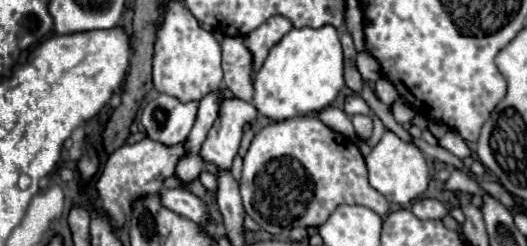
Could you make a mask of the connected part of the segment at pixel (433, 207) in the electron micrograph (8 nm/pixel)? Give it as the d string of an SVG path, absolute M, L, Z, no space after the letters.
M420 199L412 205L412 213L420 219L444 219L448 209L436 199Z

